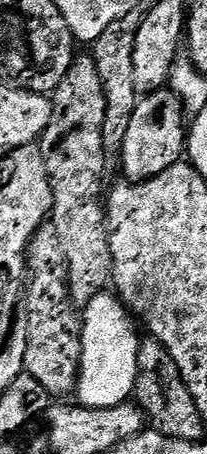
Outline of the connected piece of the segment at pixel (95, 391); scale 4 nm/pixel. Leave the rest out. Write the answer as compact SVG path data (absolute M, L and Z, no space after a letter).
M102 293L84 304L80 374L75 388L76 402L80 406L114 407L134 394L138 377L139 336L131 324L125 323L128 319L131 319L131 312L116 294Z

